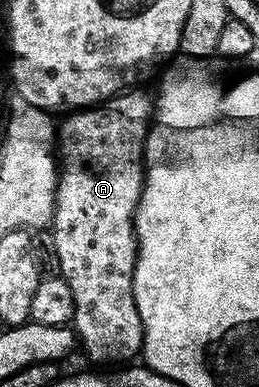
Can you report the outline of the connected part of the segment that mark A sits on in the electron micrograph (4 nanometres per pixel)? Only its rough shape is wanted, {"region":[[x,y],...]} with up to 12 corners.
{"region":[[155,102],[66,113],[51,233],[93,362],[142,353],[133,217]]}

